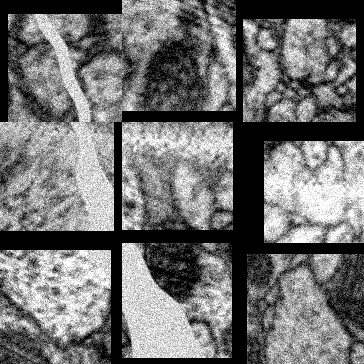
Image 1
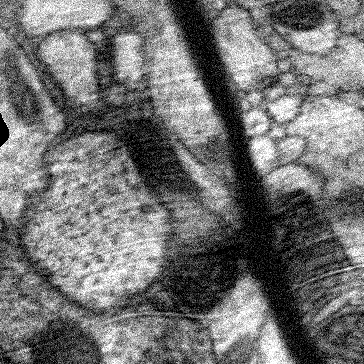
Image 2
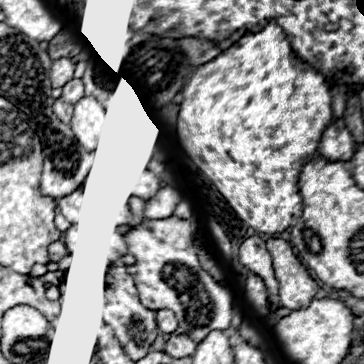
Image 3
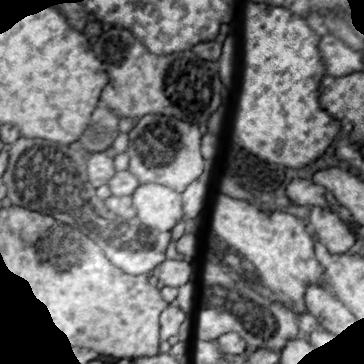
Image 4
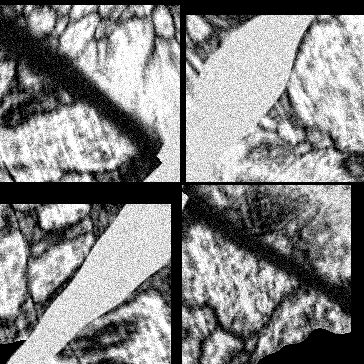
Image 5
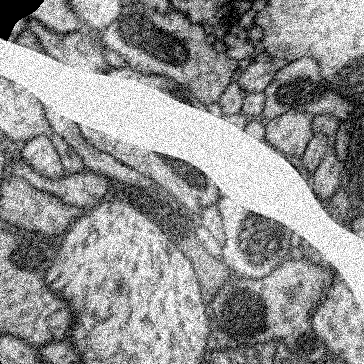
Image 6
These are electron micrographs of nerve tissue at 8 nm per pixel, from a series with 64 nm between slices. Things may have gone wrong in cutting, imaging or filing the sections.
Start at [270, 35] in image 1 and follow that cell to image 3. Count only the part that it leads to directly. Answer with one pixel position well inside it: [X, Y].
[165, 319]

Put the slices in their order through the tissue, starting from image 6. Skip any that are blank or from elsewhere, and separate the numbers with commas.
6, 3, 4, 2, 5, 1

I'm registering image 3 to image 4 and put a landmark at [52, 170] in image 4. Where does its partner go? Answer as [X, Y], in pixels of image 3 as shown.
[21, 65]

